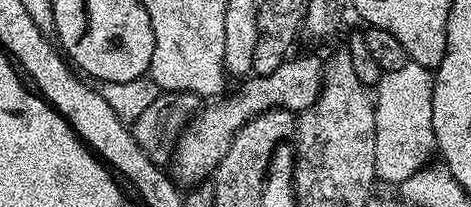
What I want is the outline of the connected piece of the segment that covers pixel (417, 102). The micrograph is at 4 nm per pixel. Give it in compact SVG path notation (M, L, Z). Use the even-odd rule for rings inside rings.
M411 60L402 64L402 68L394 68L381 73L380 82L374 88L374 105L376 107L374 164L376 165L376 177L381 183L399 184L410 180L410 176L414 176L414 172L418 172L423 166L427 166L433 161L434 155L437 153L436 137L434 136L434 104L432 103L433 81L434 74L429 67Z

